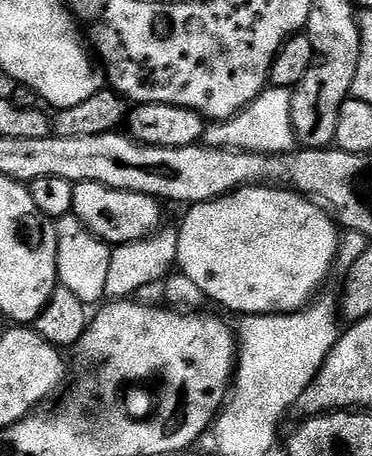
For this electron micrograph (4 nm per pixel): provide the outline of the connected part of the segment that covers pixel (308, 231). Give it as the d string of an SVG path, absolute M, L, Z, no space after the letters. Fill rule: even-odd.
M261 184L258 186L243 186L240 190L234 190L231 194L224 194L221 198L215 198L209 202L198 202L187 207L188 215L181 220L176 230L178 236L178 252L176 253L176 266L181 270L184 278L194 280L198 288L204 294L209 303L217 302L228 310L233 310L236 316L247 316L250 314L295 314L303 310L317 297L320 285L328 278L328 273L338 262L340 252L341 231L334 221L333 215L321 203L296 193L291 188L285 188L280 184Z

